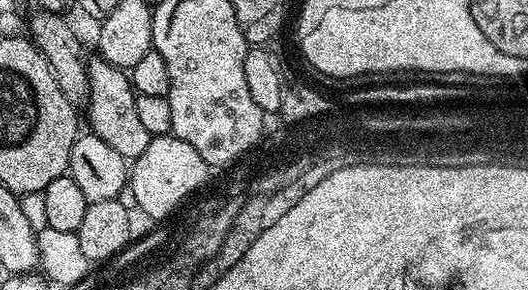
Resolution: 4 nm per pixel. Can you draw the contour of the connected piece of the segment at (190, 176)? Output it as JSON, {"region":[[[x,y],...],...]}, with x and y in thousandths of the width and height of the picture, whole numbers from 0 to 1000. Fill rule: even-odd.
{"region":[[[328,462],[295,466],[286,476],[282,500],[275,500],[275,528],[267,528],[267,541],[246,566],[244,672],[256,683],[254,710],[263,710],[282,752],[309,755],[314,741],[330,745],[394,628],[392,600],[392,559],[384,552],[381,528],[373,528],[373,514],[366,514],[366,500],[358,500],[358,486],[343,486]]]}

